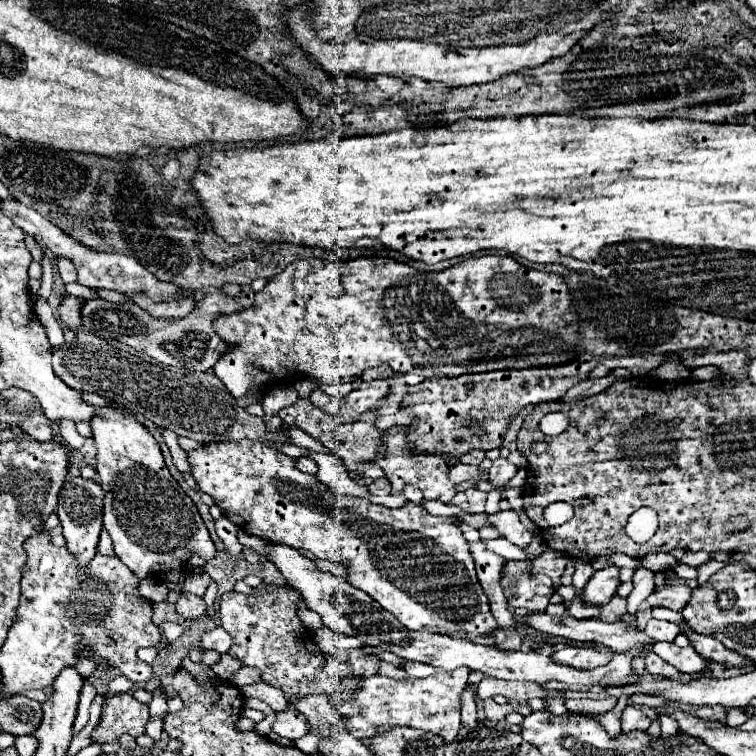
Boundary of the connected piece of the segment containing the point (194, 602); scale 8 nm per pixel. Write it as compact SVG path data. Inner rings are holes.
M181 593L177 603L175 603L175 611L183 617L191 617L191 619L197 619L205 613L205 601L197 595L191 595L191 593Z

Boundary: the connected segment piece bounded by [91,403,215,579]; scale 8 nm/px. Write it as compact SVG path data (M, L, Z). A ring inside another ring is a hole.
M111 403L111 407L97 407L97 415L93 415L91 429L93 429L95 447L97 447L97 467L95 467L95 469L97 469L97 473L99 473L101 487L103 487L103 491L105 491L103 529L107 529L107 533L109 533L111 539L113 539L115 555L117 555L117 557L119 557L139 579L145 579L147 575L149 575L149 577L157 577L157 575L151 575L151 573L167 573L167 571L171 571L171 569L179 569L179 567L185 565L185 561L187 561L193 553L197 553L197 555L201 555L205 561L209 561L209 559L215 555L215 545L213 545L213 541L211 541L211 537L209 537L209 531L207 531L207 527L205 527L205 523L203 523L203 519L201 519L201 515L199 515L195 503L185 495L185 491L181 489L181 485L177 483L177 479L173 479L173 475L169 473L169 469L167 469L165 461L163 461L161 447L159 447L157 439L153 437L153 433L151 433L143 423L137 421L137 417L135 417L133 411L125 409L123 405L117 405L117 403Z

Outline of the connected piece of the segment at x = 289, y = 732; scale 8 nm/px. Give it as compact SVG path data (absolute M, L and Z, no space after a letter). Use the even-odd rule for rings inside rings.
M287 709L287 711L277 713L277 721L275 721L275 725L273 725L273 731L275 731L279 737L299 739L299 737L307 735L309 725L307 725L305 715L301 715L301 713L295 711L295 709Z

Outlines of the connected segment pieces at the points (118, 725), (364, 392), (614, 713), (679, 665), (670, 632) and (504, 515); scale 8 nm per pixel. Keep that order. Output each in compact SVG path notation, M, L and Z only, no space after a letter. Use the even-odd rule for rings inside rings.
M129 693L107 695L101 709L99 725L91 733L91 741L113 743L123 733L139 737L145 733L147 721L149 721L147 705L135 701Z
M369 387L369 389L355 389L345 399L335 399L329 393L315 389L311 393L311 403L319 409L325 409L329 415L341 417L343 421L357 421L363 409L369 409L375 401L381 400L388 394L387 387Z
M622 695L619 697L617 705L615 705L611 711L595 713L595 715L593 715L595 721L597 721L599 725L603 725L605 731L607 731L611 737L615 737L615 735L621 733L621 713L623 713L623 709L627 707L627 700L628 695Z
M655 643L653 651L665 659L667 663L671 663L675 669L679 669L681 673L689 673L689 675L697 675L709 673L709 659L701 657L691 645L689 647L677 647L675 643Z
M651 619L645 627L645 633L653 639L653 641L673 641L679 633L679 627L675 623L669 621L659 621L659 619Z
M497 511L497 513L491 513L491 515L487 515L487 523L495 525L497 531L501 533L501 537L509 539L513 545L525 547L533 539L533 533L529 533L521 525L519 515L515 511Z

